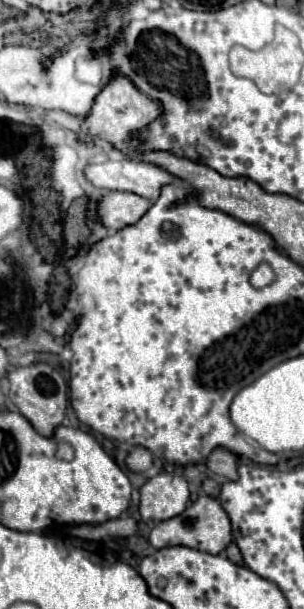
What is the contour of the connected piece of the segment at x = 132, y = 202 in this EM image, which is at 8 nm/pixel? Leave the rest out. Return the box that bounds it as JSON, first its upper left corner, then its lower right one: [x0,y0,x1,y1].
[97,191,149,231]

